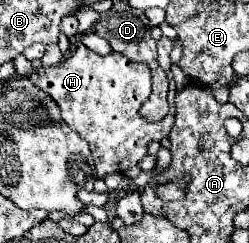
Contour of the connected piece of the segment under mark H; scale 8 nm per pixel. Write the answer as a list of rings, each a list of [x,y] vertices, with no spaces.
[[[160,37],[158,65],[166,71],[166,77],[170,81],[170,111],[158,123],[148,123],[138,115],[140,105],[150,97],[152,69],[146,63],[130,63],[124,55],[116,51],[108,55],[98,55],[80,43],[76,51],[62,59],[56,67],[42,67],[30,75],[30,81],[58,103],[64,123],[68,123],[68,127],[72,127],[90,145],[98,179],[104,179],[108,173],[124,175],[130,167],[138,165],[146,157],[146,147],[150,141],[162,141],[168,137],[168,131],[174,123],[176,95],[176,85],[170,73],[170,51],[172,41],[168,37]]]

